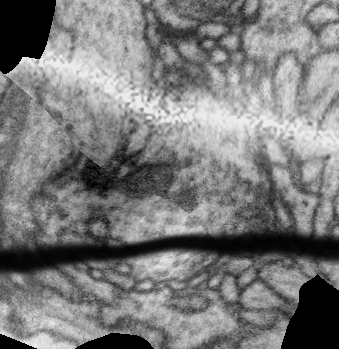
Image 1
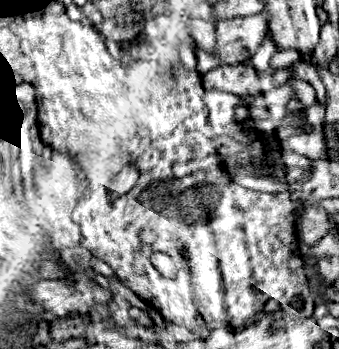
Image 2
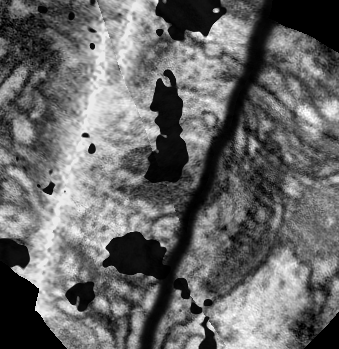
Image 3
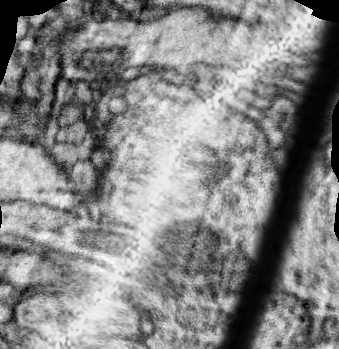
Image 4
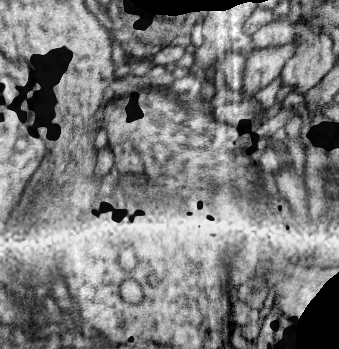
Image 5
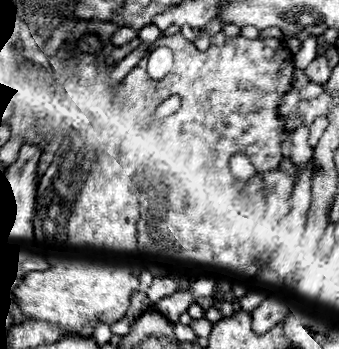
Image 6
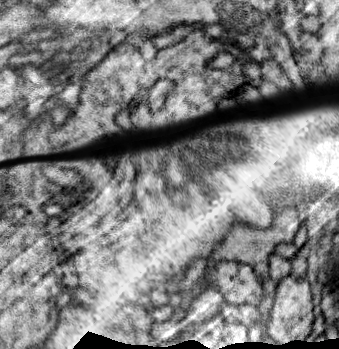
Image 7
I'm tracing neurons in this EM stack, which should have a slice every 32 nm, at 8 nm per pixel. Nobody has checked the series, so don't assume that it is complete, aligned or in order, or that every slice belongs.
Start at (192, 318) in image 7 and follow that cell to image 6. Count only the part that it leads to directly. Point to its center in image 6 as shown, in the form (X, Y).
(267, 315)

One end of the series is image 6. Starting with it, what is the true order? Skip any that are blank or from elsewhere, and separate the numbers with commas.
6, 1, 3, 5, 2, 4, 7

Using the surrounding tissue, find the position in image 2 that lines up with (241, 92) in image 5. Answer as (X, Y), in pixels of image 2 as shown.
(223, 58)

